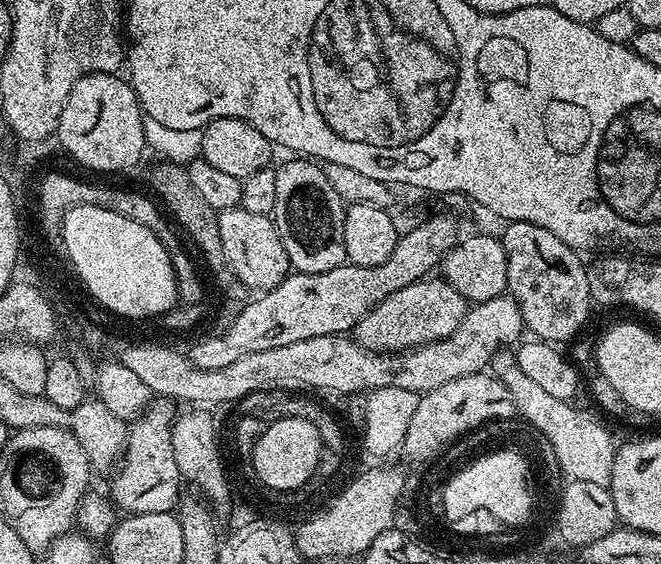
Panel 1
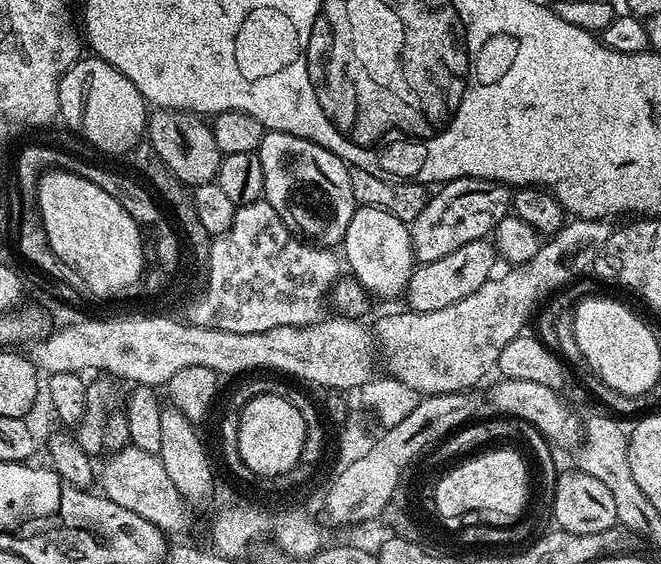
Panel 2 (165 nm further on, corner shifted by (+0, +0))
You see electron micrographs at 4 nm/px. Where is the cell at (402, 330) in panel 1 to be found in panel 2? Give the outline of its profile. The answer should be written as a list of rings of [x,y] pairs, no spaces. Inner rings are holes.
[[[487,239],[466,242],[466,246],[458,246],[458,250],[446,254],[446,258],[438,258],[438,262],[417,263],[408,283],[407,307],[414,312],[429,312],[443,310],[445,306],[454,306],[454,302],[466,298],[466,294],[474,294],[478,286],[492,279],[492,267],[495,264],[498,264],[498,253]]]

